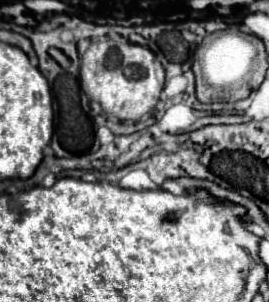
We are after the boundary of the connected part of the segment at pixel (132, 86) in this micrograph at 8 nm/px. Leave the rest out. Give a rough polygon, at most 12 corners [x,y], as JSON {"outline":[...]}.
{"outline":[[106,40],[82,54],[80,84],[106,114],[138,122],[158,104],[160,62]]}

